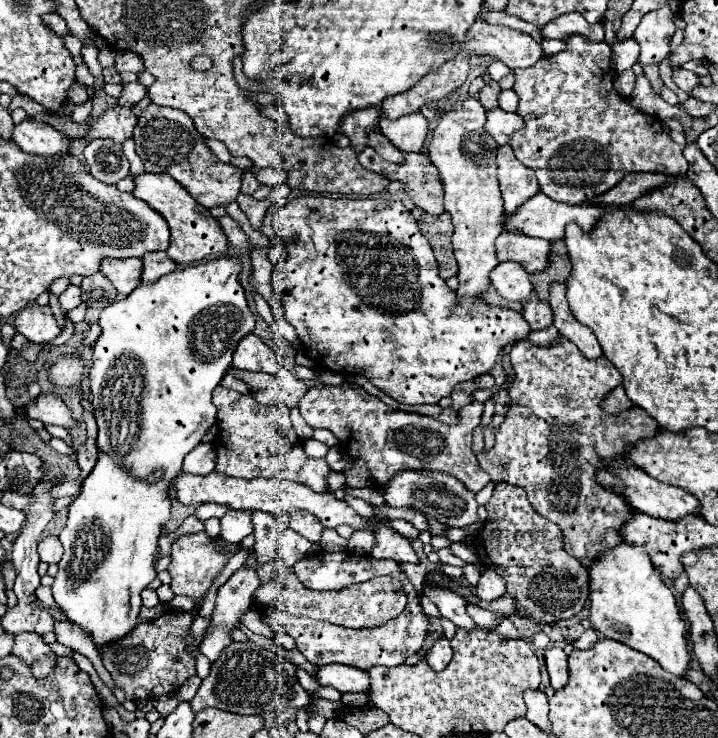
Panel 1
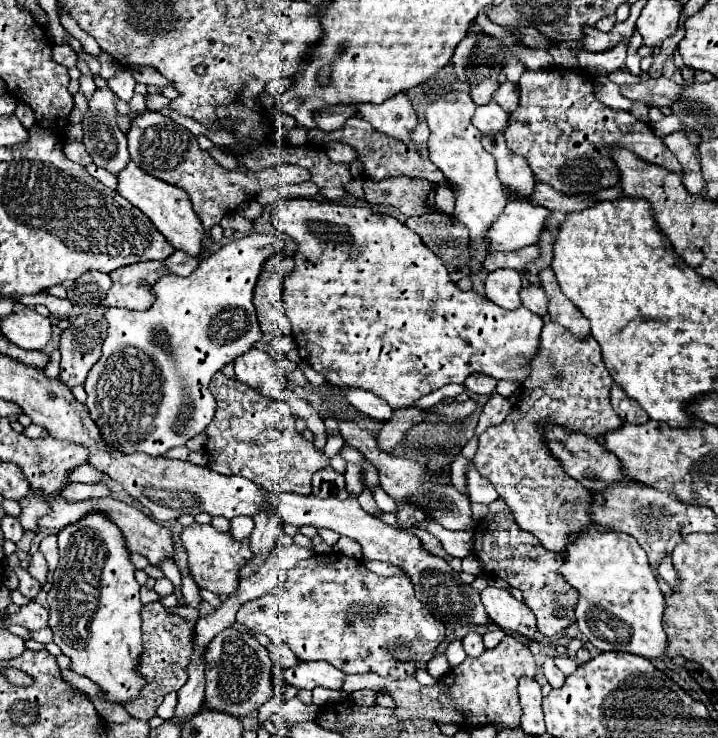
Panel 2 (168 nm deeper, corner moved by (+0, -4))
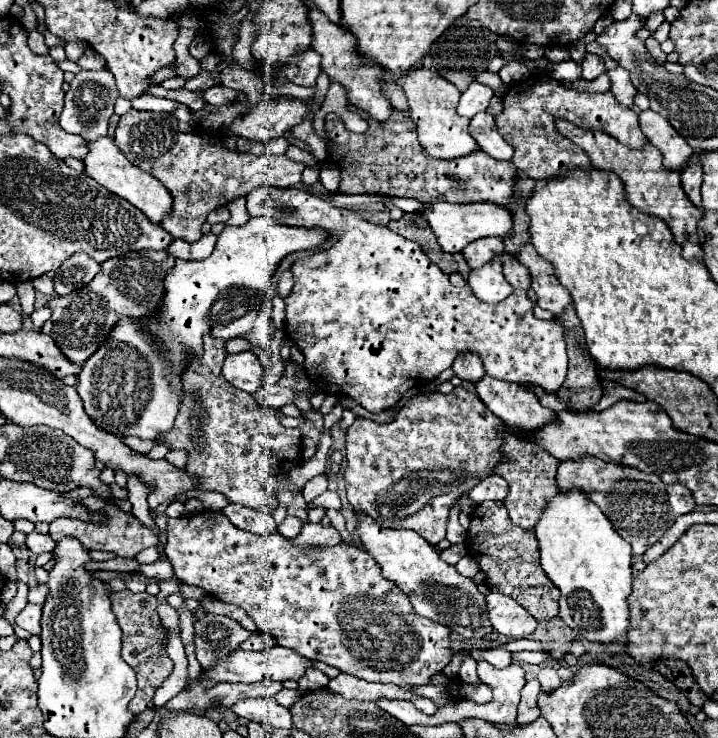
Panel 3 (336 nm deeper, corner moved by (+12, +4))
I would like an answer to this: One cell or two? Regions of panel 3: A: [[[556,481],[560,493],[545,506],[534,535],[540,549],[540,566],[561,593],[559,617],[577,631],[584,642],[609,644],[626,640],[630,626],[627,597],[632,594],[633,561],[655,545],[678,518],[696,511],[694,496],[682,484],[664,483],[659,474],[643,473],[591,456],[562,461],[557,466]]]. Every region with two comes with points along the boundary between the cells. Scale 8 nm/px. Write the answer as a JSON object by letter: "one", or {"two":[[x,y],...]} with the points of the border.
{"A":{"two":[[560,492],[566,493],[571,488],[583,492],[628,543],[634,558]]}}

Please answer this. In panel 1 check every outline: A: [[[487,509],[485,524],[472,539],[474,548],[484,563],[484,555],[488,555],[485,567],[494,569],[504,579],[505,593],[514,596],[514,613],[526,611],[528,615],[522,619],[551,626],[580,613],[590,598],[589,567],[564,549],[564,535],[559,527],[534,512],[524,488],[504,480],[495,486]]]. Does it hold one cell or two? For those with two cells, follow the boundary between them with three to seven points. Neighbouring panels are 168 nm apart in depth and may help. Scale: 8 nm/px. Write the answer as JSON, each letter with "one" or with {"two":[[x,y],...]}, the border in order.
{"A":"one"}

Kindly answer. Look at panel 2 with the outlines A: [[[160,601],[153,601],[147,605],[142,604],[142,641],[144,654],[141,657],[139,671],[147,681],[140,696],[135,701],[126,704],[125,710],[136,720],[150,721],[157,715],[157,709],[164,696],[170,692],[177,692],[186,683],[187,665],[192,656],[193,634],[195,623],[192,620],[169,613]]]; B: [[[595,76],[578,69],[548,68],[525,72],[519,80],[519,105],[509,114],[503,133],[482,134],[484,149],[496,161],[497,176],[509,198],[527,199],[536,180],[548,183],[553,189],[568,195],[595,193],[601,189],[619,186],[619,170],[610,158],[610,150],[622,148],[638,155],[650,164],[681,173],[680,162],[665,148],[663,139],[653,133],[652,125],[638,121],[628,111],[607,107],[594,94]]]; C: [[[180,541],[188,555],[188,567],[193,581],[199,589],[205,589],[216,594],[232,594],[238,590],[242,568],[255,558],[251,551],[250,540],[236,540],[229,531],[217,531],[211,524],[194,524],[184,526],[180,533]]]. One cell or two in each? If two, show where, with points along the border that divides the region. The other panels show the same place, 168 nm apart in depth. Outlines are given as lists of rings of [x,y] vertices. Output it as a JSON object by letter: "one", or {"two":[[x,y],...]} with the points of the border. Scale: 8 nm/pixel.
{"A":"one","B":{"two":[[503,133],[506,144],[525,159],[535,180]]},"C":"one"}

